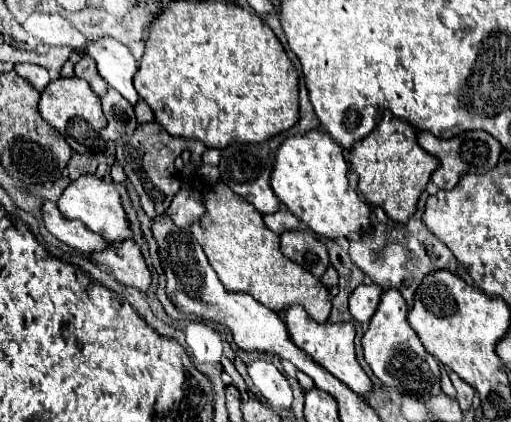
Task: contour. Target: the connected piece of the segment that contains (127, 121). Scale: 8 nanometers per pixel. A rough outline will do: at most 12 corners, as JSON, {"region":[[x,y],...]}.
{"region":[[110,87],[102,101],[102,139],[130,135],[138,123],[134,109]]}

